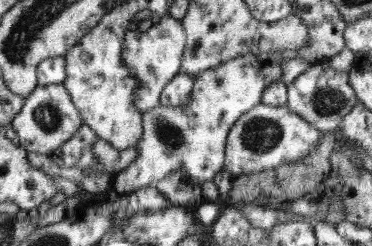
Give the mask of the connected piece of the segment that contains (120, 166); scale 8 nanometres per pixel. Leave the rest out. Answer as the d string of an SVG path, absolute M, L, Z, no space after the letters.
M98 139L92 145L92 151L92 157L101 164L101 167L97 167L97 169L107 174L116 175L137 158L137 144L129 149L119 151L109 141Z

